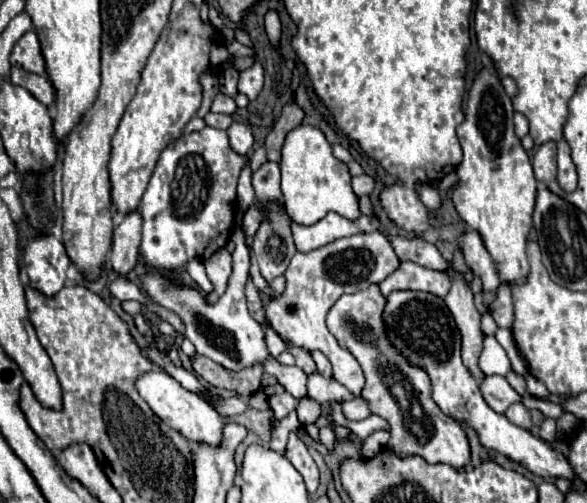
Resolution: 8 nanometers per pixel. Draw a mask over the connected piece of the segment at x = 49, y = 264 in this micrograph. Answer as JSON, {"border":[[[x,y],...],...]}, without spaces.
{"border":[[[53,236],[33,238],[25,246],[23,262],[29,274],[29,286],[49,298],[63,288],[65,274],[71,264],[63,242]]]}

